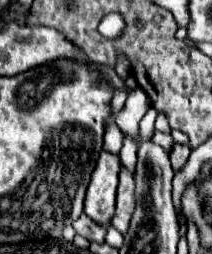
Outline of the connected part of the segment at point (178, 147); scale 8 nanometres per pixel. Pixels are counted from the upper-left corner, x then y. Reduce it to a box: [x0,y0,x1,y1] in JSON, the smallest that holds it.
[170,144,190,172]

